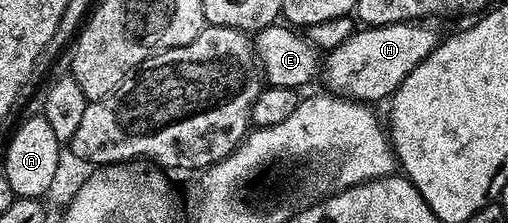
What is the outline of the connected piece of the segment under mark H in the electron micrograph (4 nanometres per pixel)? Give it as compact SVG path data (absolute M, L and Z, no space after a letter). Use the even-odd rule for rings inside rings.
M401 21L391 25L371 25L369 27L358 27L340 47L329 50L325 54L324 64L320 69L321 80L326 80L325 88L339 97L350 97L354 101L385 102L394 96L394 93L408 79L408 75L431 51L438 46L440 34L433 29L433 24L421 21Z

